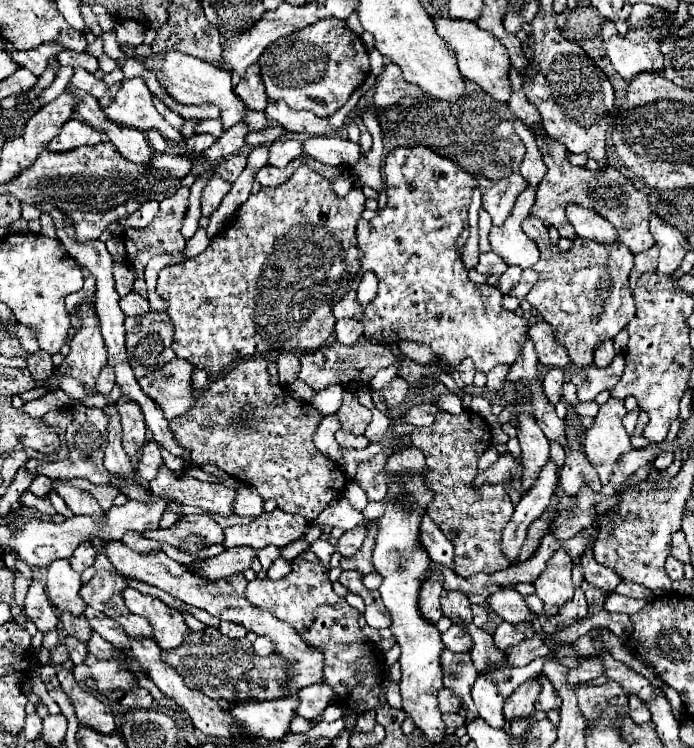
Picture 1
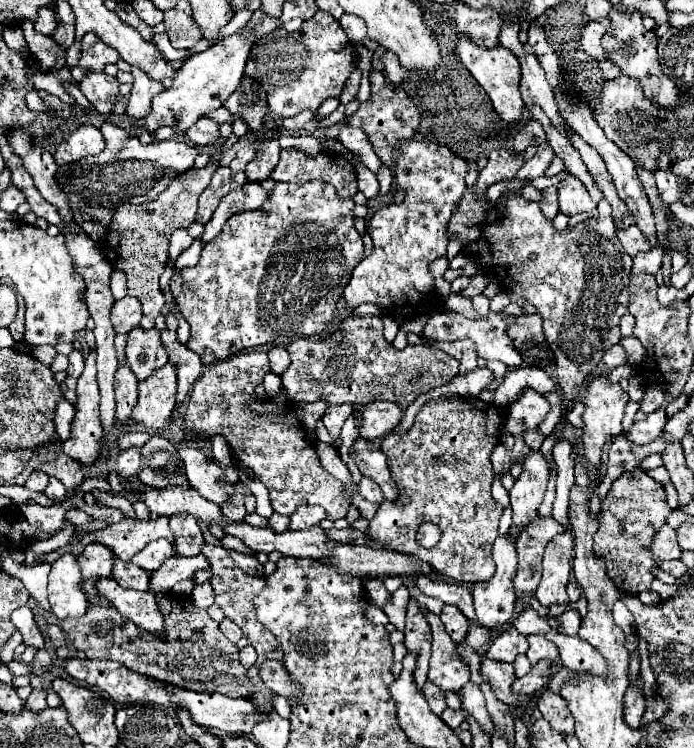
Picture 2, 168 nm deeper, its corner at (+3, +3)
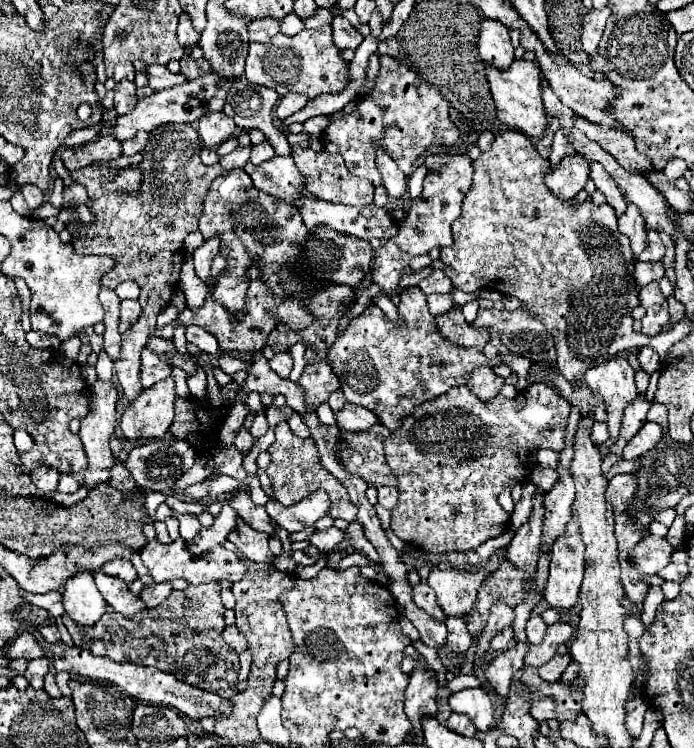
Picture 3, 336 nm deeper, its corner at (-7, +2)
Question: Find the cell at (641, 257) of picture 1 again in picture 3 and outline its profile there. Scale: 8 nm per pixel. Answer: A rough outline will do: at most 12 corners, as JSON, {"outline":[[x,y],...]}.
{"outline":[[637,262],[635,282],[645,286],[663,276],[661,262]]}

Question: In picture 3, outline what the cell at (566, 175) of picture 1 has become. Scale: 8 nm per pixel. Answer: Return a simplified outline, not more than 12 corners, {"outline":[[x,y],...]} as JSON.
{"outline":[[651,230],[639,260],[657,262],[665,254],[659,234]]}

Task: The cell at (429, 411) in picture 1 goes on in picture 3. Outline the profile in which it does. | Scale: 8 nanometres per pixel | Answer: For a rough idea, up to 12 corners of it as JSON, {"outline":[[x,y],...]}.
{"outline":[[345,404],[337,426],[349,432],[365,432],[375,424],[371,410]]}

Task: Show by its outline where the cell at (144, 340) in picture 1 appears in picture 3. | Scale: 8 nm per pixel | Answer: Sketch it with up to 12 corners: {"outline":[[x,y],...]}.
{"outline":[[143,348],[141,384],[151,388],[171,374],[169,362]]}

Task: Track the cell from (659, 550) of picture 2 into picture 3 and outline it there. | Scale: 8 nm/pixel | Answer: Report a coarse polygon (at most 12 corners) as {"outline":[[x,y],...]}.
{"outline":[[649,534],[631,550],[643,574],[671,564],[675,548],[667,538]]}

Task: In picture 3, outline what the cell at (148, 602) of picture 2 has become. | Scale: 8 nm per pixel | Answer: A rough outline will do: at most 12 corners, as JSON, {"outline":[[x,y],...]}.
{"outline":[[95,572],[107,604],[127,618],[147,610],[123,580]]}

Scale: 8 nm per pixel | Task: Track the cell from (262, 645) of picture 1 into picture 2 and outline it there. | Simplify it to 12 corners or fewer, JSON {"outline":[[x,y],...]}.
{"outline":[[247,645],[239,651],[239,661],[245,669],[255,665],[255,649]]}

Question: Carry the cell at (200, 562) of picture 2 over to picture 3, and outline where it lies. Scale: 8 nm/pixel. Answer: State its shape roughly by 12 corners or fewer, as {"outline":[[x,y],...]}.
{"outline":[[171,582],[145,586],[139,596],[157,608],[171,594]]}

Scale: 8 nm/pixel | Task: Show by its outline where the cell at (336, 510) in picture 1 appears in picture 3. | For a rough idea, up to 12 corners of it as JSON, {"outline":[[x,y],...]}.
{"outline":[[325,490],[295,506],[267,502],[267,514],[287,532],[301,532],[329,514]]}

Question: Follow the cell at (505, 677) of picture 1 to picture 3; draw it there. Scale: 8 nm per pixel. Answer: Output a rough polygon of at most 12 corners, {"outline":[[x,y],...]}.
{"outline":[[483,688],[449,698],[453,712],[467,714],[477,730],[493,724],[493,702]]}

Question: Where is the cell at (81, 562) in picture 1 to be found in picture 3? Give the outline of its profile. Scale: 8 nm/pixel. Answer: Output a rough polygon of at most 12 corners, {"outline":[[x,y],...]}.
{"outline":[[113,558],[99,568],[107,576],[131,584],[137,572],[129,560]]}

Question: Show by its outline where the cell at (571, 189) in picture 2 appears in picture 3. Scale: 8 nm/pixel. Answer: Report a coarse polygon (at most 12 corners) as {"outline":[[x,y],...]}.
{"outline":[[581,154],[561,160],[545,176],[549,190],[573,200],[587,184]]}

